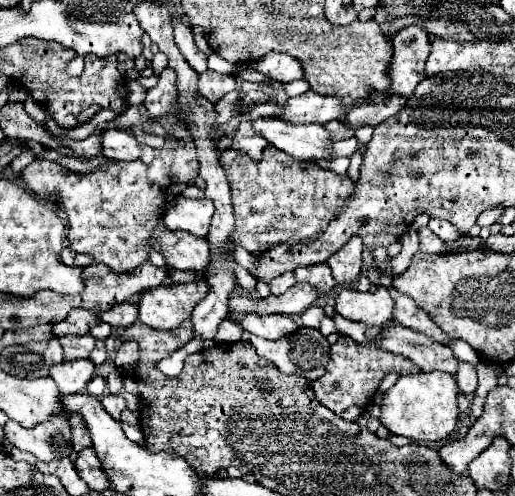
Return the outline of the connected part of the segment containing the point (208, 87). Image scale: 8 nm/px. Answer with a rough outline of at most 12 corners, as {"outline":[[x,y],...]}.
{"outline":[[233,74],[199,75],[197,93],[215,104],[236,87]]}

